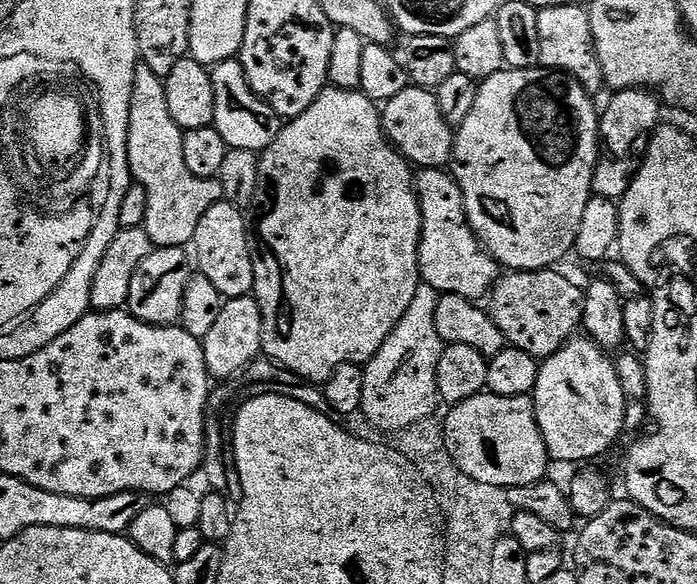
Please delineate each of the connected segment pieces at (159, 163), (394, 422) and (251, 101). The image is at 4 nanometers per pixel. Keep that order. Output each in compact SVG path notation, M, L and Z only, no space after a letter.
M143 62L137 64L134 74L134 94L130 94L128 157L133 181L146 190L146 218L142 226L146 234L150 234L153 245L158 248L184 248L191 245L194 234L198 230L198 222L202 222L202 214L206 214L210 206L224 200L219 179L203 180L190 174L186 166L186 158L182 154L184 133L184 129L178 126L178 122L170 118L170 106L166 102L166 90L162 77L154 74L154 70L150 70L150 66L146 66Z
M421 283L416 287L414 298L402 314L402 322L394 326L390 338L382 342L378 354L369 360L364 368L364 385L362 386L362 406L360 411L364 413L364 419L369 425L372 424L380 432L392 432L398 434L418 422L422 422L428 416L437 411L438 393L436 383L438 382L438 362L442 358L446 347L444 339L438 334L438 326L434 326L434 310L438 310L438 302L441 293L434 290L434 286Z
M233 58L215 65L211 69L212 85L214 86L214 118L212 123L222 134L229 148L250 150L260 154L270 147L274 138L278 138L282 127L281 117L266 101L250 86L246 78L246 70L241 66L239 59Z

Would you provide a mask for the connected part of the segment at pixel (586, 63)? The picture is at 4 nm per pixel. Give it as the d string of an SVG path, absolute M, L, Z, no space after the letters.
M579 3L574 6L550 6L538 11L538 58L539 67L551 68L554 72L565 72L572 76L590 94L605 87L602 66L596 57L592 41L590 18L587 7Z

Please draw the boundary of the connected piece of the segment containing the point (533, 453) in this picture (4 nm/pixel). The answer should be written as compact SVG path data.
M490 391L479 392L466 402L453 404L444 416L444 441L450 458L478 482L499 488L530 486L549 475L550 457L542 430L538 430L531 395L499 396Z

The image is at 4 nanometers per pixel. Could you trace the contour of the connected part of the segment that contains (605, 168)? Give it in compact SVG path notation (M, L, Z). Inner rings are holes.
M622 88L613 96L616 97L599 113L600 157L596 160L592 194L618 202L626 190L630 190L632 179L640 169L640 161L652 141L652 133L661 123L662 101L655 91L647 88Z

